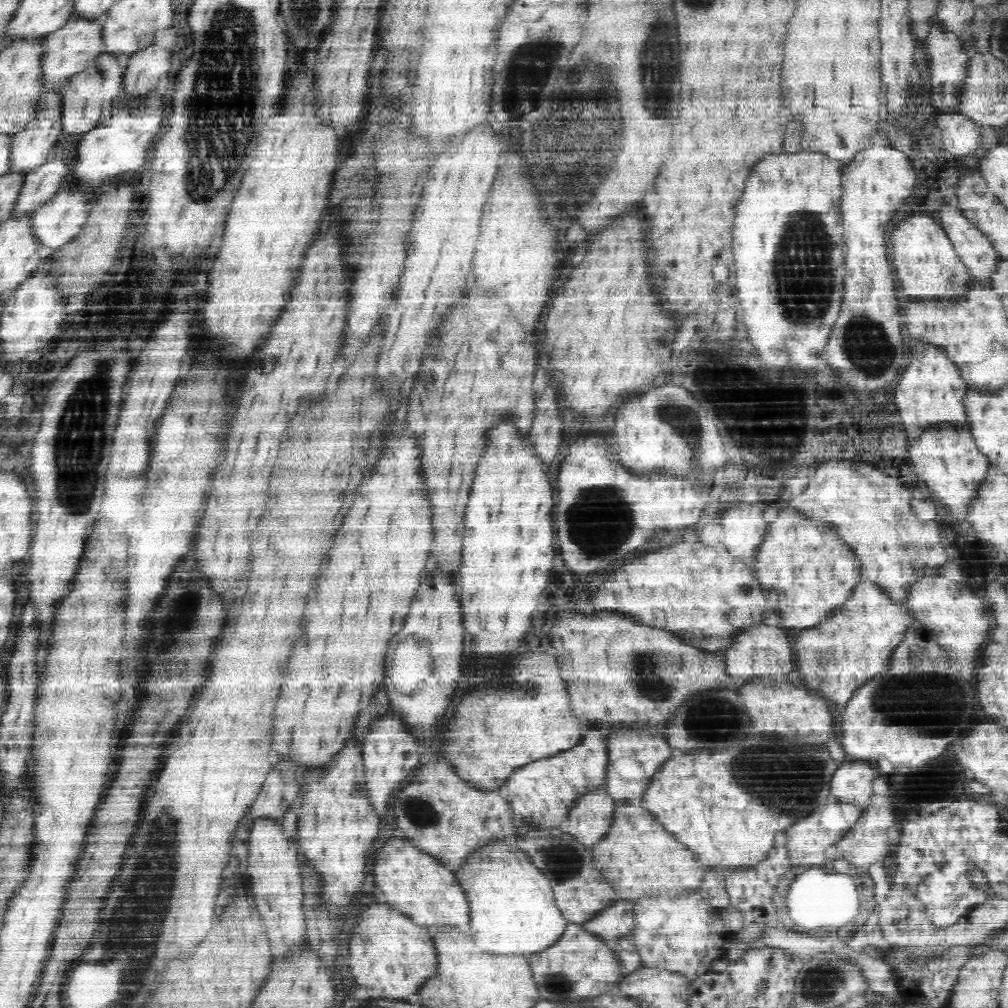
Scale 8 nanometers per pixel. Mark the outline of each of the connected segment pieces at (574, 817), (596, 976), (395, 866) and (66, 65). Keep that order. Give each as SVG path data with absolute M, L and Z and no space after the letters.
M598 792L598 794L588 794L584 796L578 806L572 810L572 814L568 814L568 834L586 846L588 852L592 852L592 846L596 846L600 840L604 840L604 836L608 834L610 826L614 822L614 800L606 794L606 792Z
M570 923L566 929L566 934L558 941L556 946L540 952L540 954L534 954L530 958L530 966L532 966L532 972L534 972L534 978L540 986L540 994L542 998L548 998L548 1000L580 1000L576 994L576 982L580 982L582 978L590 978L590 980L596 980L596 982L602 982L604 986L590 986L590 994L588 999L596 998L596 996L602 996L602 994L610 994L610 990L614 986L618 986L618 982L625 977L622 971L620 959L617 957L616 951L612 945L600 940L595 934L588 934L582 924Z
M394 838L376 854L374 880L386 894L388 904L408 914L420 926L468 926L470 906L454 872L434 856L418 850L412 840Z
M74 15L62 28L45 36L45 55L43 58L43 81L45 84L43 90L63 88L72 75L84 70L90 61L98 58L98 54L106 51L103 20L104 15L98 16L98 18L84 18Z

